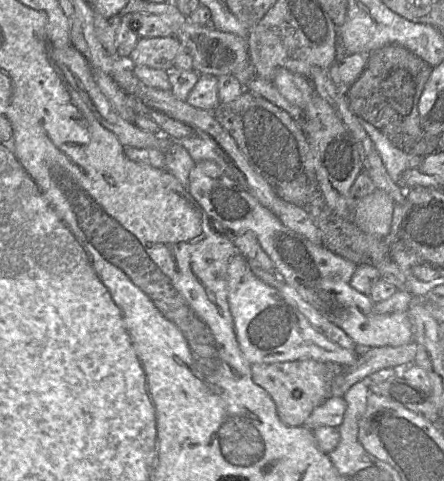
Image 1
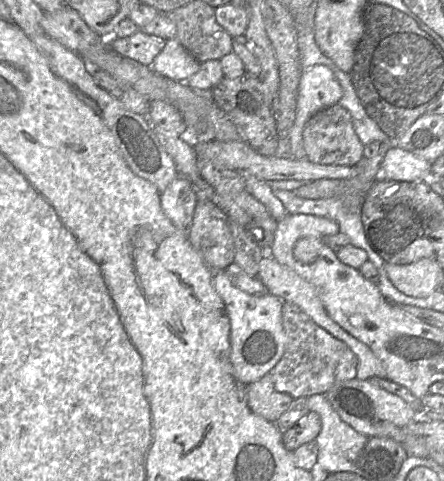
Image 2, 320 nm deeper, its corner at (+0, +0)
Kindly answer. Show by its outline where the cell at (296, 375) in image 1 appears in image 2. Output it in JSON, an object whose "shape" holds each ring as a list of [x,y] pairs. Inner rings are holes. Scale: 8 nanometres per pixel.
{"shape":[[[270,374],[246,385],[249,409],[256,415],[275,422],[288,409],[293,398],[276,391]]]}

